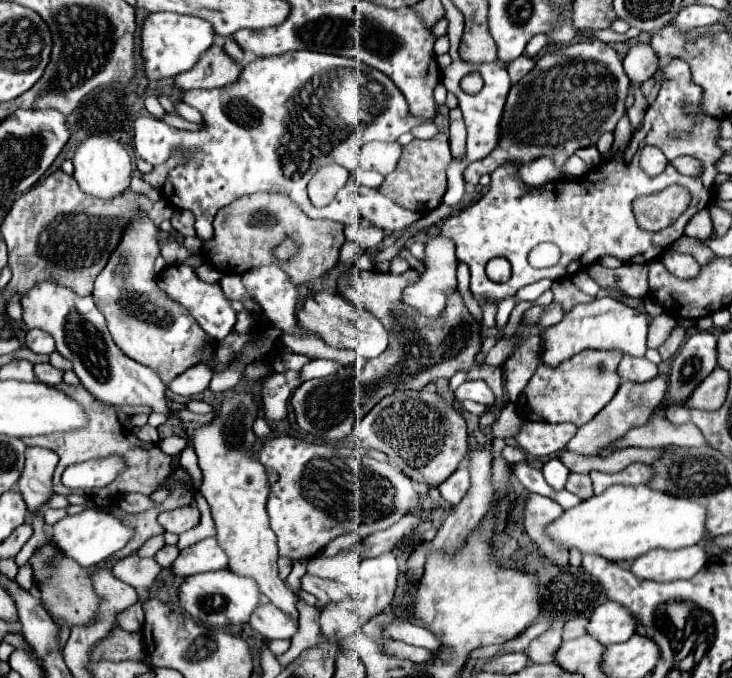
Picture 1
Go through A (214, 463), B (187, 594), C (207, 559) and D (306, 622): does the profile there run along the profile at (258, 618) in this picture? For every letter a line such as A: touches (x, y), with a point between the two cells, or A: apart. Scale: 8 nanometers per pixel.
A: touches (282, 611)
B: touches (252, 612)
C: apart
D: touches (296, 631)

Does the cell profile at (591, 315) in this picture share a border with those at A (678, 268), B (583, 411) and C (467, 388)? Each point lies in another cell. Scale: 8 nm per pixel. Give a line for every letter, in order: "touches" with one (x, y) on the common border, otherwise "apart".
A: apart
B: touches (579, 352)
C: apart

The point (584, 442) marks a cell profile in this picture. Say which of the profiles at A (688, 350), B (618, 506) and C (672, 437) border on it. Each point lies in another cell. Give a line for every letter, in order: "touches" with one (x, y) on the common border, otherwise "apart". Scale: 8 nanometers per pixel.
A: touches (667, 388)
B: apart
C: touches (632, 428)

